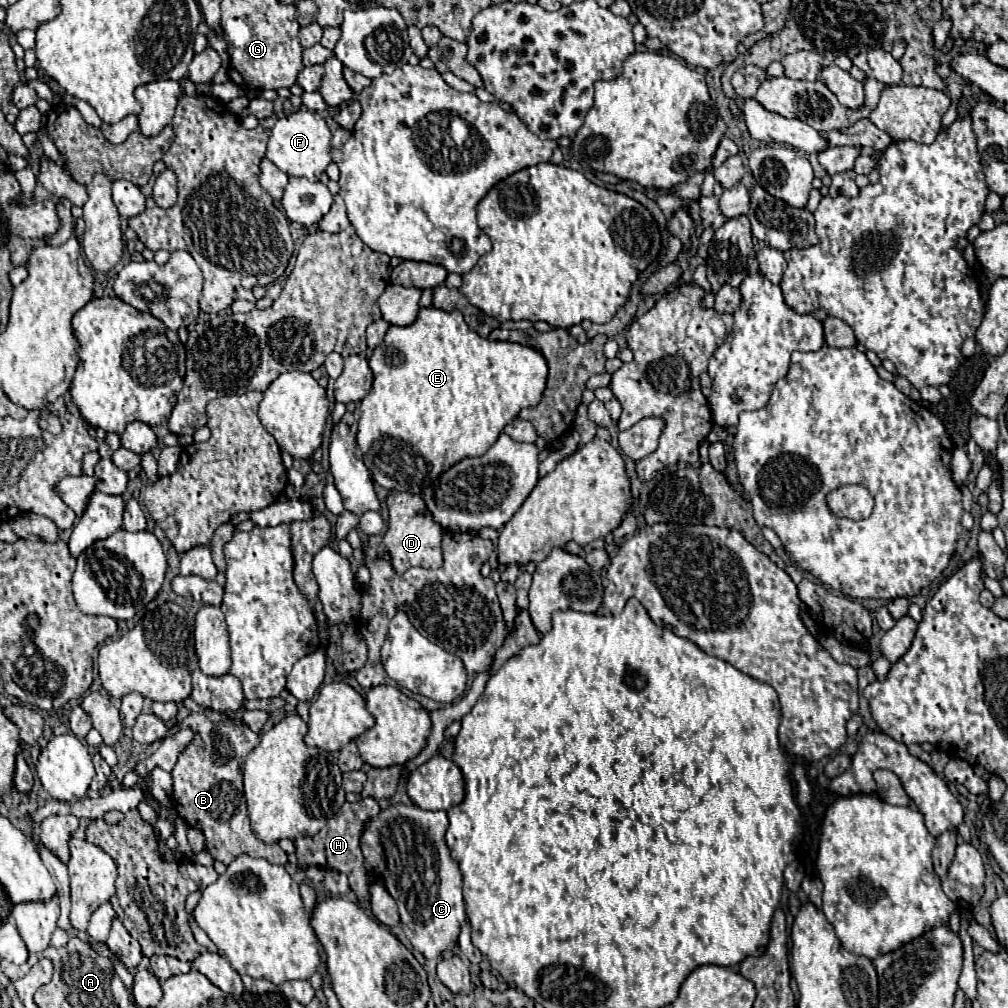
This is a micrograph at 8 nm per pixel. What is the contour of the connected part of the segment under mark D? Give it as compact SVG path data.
M391 491L385 499L385 503L389 509L389 525L387 525L387 533L383 535L381 547L389 553L395 573L405 573L409 567L425 567L425 569L441 567L441 563L443 563L441 533L443 533L443 529L433 521L423 499L419 495Z

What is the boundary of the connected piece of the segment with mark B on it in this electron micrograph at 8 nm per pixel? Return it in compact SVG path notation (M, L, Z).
M205 711L205 713L193 713L191 717L193 727L197 729L197 737L191 741L191 745L179 755L179 761L175 769L171 771L173 775L173 803L177 813L189 823L193 829L201 829L205 835L205 847L211 853L213 859L229 865L235 857L241 853L247 853L249 857L261 857L267 859L275 865L285 865L287 855L277 843L263 843L255 837L249 817L247 817L247 805L243 797L243 773L241 773L241 763L249 751L253 751L259 745L259 735L253 733L247 725L241 723L241 717L229 717L223 713L215 711Z

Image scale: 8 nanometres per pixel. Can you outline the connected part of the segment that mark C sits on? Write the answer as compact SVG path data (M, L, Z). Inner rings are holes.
M397 805L397 807L387 807L375 819L371 819L371 825L361 835L361 849L365 855L367 871L379 873L387 891L393 895L393 899L399 905L399 915L407 939L427 959L435 959L455 945L459 935L459 925L466 919L463 893L461 893L463 875L459 873L459 865L451 857L451 849L445 841L447 825L449 821L445 811L425 811L417 805Z

